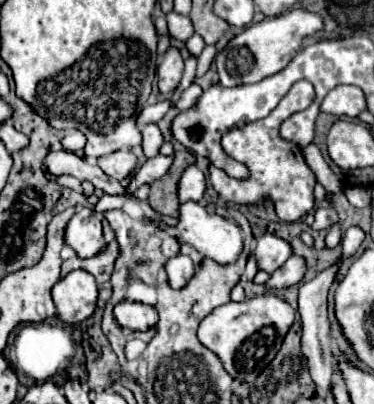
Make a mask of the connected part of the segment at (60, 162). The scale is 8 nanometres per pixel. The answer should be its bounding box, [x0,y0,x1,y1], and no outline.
[46,151,126,195]

